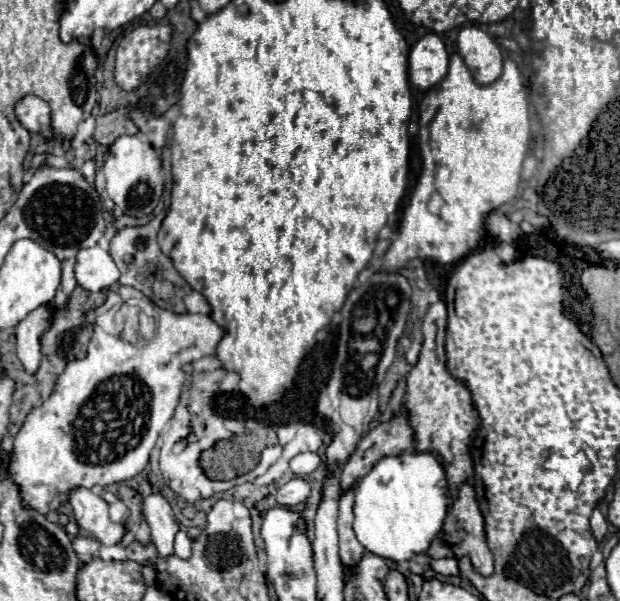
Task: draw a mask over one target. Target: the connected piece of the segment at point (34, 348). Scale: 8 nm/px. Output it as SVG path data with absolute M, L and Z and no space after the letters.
M40 306L34 312L30 312L16 328L16 348L18 348L18 358L24 364L26 372L36 372L40 364L40 336L50 328L52 320L52 310L48 306Z

